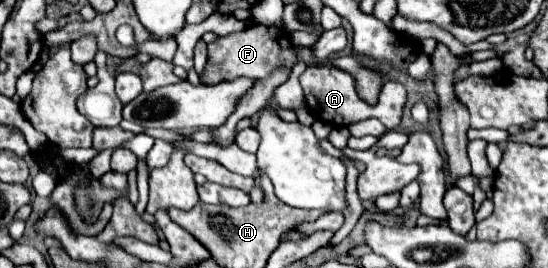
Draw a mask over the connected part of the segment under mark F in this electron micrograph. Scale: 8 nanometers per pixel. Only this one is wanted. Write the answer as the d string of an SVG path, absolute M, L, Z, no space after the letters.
M248 26L242 32L216 38L214 42L208 44L208 62L204 66L204 72L200 74L200 82L218 84L238 76L262 80L282 64L288 66L296 64L296 52L292 50L292 40L288 38L288 34L282 28L274 26Z

